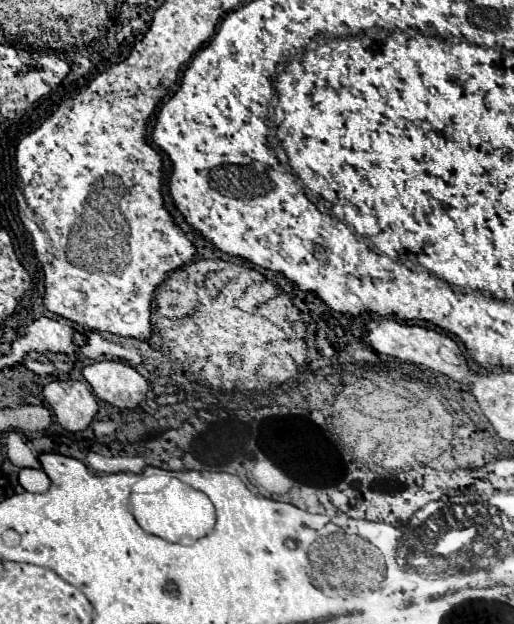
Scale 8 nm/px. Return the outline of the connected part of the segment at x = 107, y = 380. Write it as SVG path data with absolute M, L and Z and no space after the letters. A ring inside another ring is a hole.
M96 362L84 368L96 396L118 408L138 408L146 398L148 382L124 362Z

